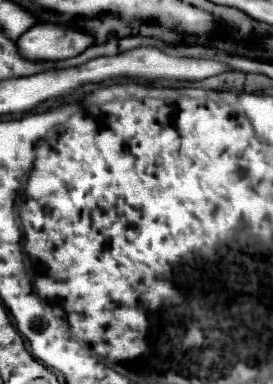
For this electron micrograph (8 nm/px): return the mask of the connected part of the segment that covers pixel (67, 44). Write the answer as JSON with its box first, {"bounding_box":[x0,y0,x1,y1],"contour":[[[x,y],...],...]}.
{"bounding_box":[18,24,94,60],"contour":[[[36,24],[18,38],[18,48],[28,60],[64,60],[92,44],[94,38],[88,32],[64,24]]]}

